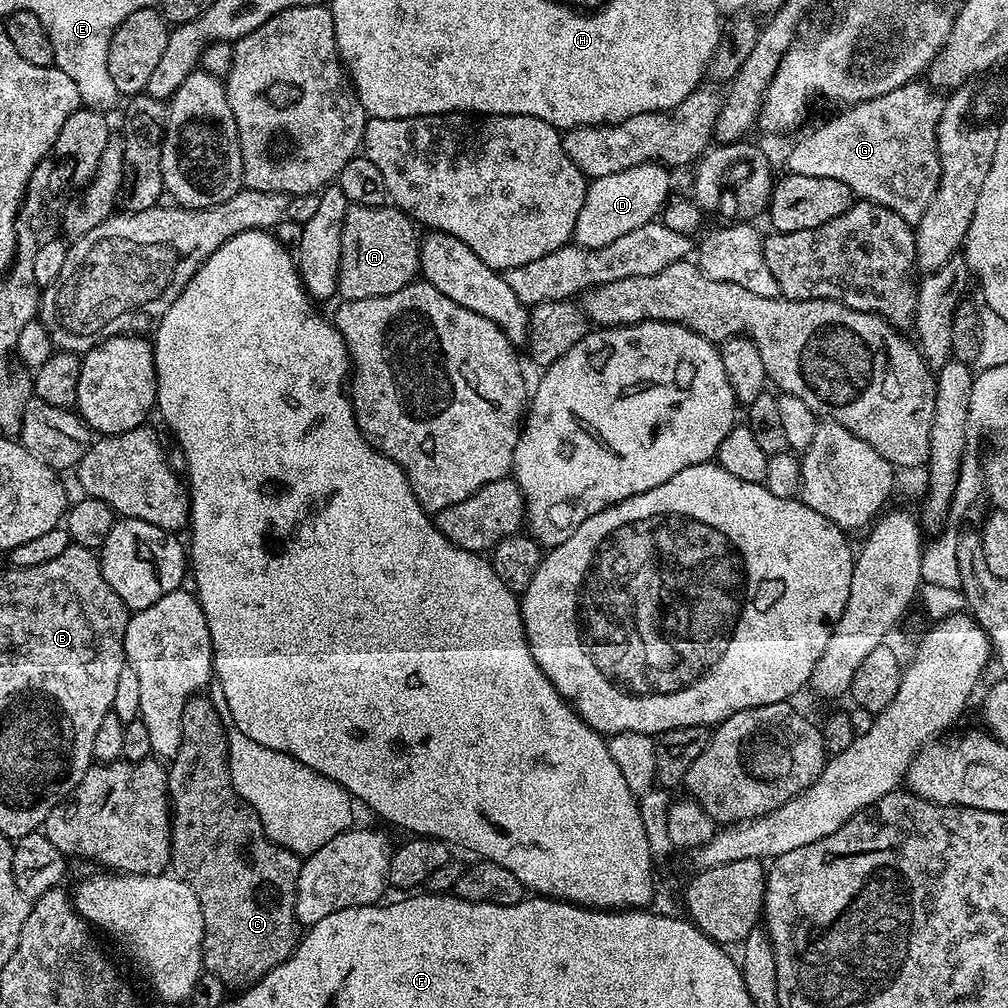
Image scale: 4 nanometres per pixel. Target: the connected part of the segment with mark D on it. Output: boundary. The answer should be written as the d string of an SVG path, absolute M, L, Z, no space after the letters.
M653 162L632 166L618 174L595 177L586 190L586 202L582 202L582 214L578 214L572 240L581 248L601 248L610 246L622 234L630 234L630 230L638 230L638 226L653 223L673 191L671 175L665 165Z

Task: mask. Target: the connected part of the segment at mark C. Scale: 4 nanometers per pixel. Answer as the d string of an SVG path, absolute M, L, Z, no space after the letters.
M197 694L190 697L186 702L186 706L182 708L182 738L178 746L178 754L172 757L167 765L168 803L172 809L172 863L170 868L174 875L182 882L186 882L186 886L190 886L190 890L194 890L194 894L198 894L198 902L202 906L202 918L204 919L204 941L202 942L202 950L204 951L203 971L218 977L224 983L225 989L243 990L251 988L263 976L270 974L270 970L274 970L274 966L286 962L286 958L296 949L298 943L298 932L296 936L296 928L298 929L296 891L298 890L298 874L300 873L302 860L296 853L275 844L264 833L264 827L254 810L254 806L250 806L250 802L246 802L240 797L238 790L234 790L232 779L230 778L230 766L228 765L226 720L222 715L221 709L217 708L212 705L212 700L208 697L208 694Z

